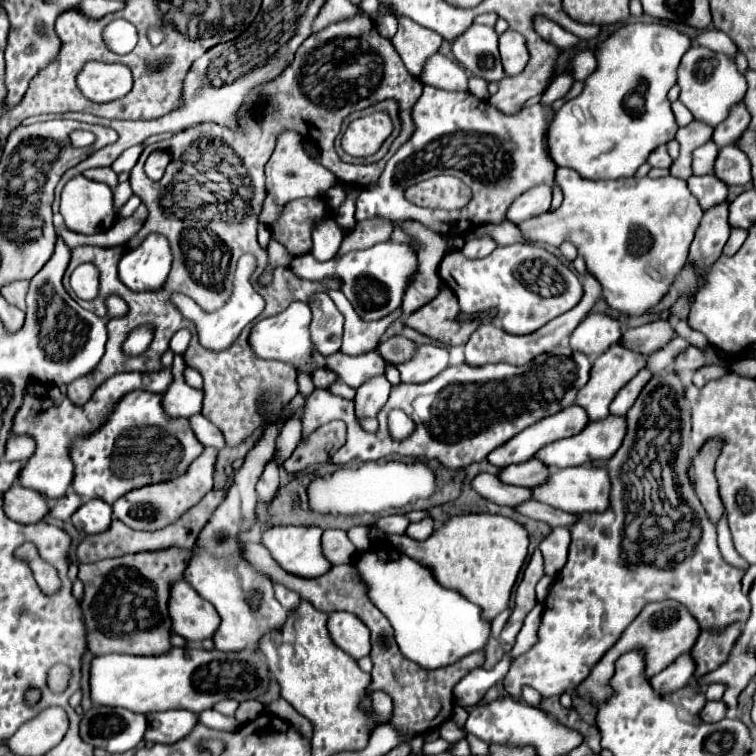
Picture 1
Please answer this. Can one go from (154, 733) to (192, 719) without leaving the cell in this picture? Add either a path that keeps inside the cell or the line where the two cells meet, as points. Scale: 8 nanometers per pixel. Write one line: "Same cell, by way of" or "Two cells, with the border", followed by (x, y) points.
Same cell, by way of (162, 738)

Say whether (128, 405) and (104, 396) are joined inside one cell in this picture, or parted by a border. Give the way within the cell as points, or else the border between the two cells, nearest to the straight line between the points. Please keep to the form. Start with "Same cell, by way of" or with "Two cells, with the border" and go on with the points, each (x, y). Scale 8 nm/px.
Two cells, with the border (73, 441), (74, 437), (86, 436), (94, 432), (105, 421), (112, 407), (125, 394), (133, 390), (145, 389), (163, 395)

